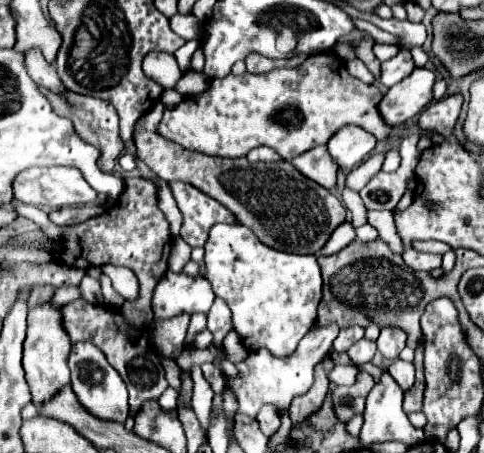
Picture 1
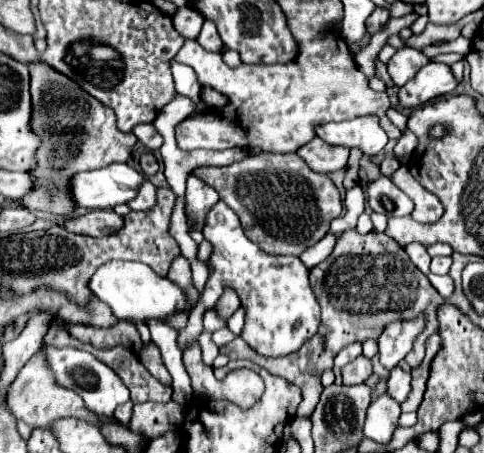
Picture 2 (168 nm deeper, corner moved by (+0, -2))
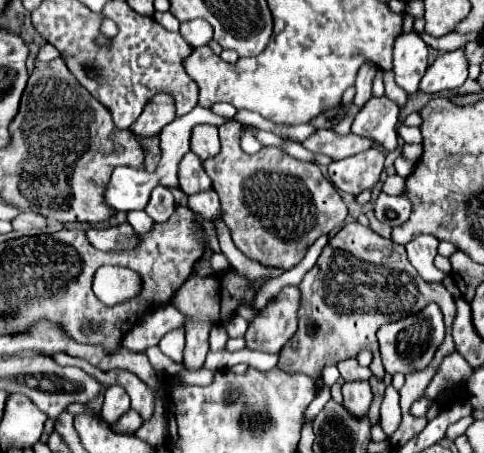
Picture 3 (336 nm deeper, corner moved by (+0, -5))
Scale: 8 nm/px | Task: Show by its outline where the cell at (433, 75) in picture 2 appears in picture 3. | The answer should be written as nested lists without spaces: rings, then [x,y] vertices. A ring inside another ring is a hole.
[[[463,49],[443,53],[439,55],[433,65],[429,65],[427,73],[421,79],[419,91],[421,93],[441,93],[457,89],[467,79],[467,59],[463,55]]]

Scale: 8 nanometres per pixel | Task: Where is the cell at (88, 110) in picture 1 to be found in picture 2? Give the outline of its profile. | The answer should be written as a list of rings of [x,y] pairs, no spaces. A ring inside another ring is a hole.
[[[41,60],[27,66],[31,72],[31,130],[41,138],[41,148],[35,154],[35,168],[29,172],[33,188],[17,202],[33,212],[69,216],[77,208],[71,196],[71,178],[77,172],[127,162],[137,138],[131,132],[121,132],[113,110],[83,92],[71,78],[55,72]]]

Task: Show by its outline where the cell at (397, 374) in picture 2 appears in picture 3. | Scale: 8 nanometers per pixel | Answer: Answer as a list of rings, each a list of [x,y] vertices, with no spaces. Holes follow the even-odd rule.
[[[393,385],[385,389],[385,397],[381,403],[381,427],[391,437],[393,431],[401,423],[401,409],[399,409],[399,393]]]

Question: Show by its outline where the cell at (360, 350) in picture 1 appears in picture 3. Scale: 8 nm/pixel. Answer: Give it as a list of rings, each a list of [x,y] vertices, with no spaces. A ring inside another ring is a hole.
[[[347,381],[343,383],[343,405],[353,415],[365,415],[371,405],[373,393],[369,381]]]

